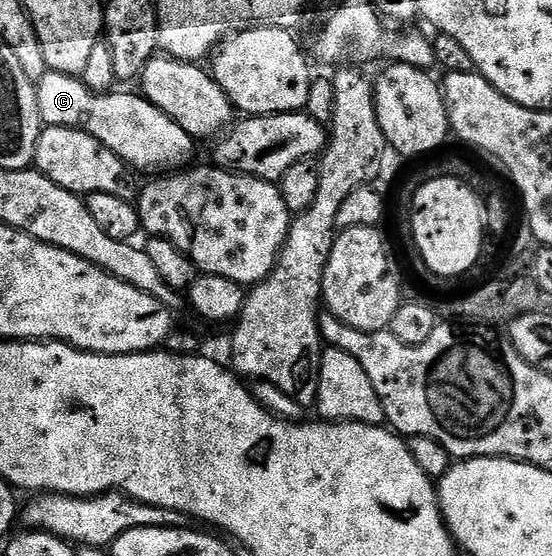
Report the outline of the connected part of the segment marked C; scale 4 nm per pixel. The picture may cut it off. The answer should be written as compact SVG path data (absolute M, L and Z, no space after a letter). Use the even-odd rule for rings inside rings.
M57 71L45 74L37 88L44 126L85 130L138 172L176 173L194 162L196 140L145 96L119 91L98 93L90 90L78 76Z

